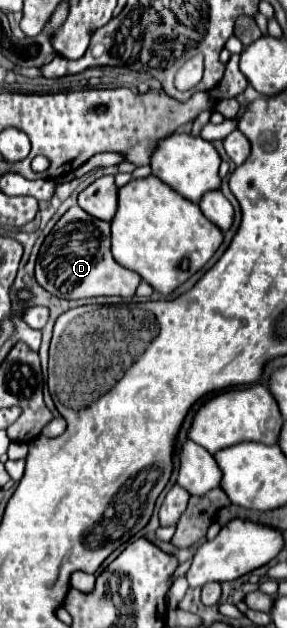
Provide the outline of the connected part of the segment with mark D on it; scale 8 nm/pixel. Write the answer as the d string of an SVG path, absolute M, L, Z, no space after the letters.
M71 207L45 237L35 265L37 283L61 299L83 299L99 295L133 297L141 277L119 265L109 249L109 223L93 219L81 207Z

